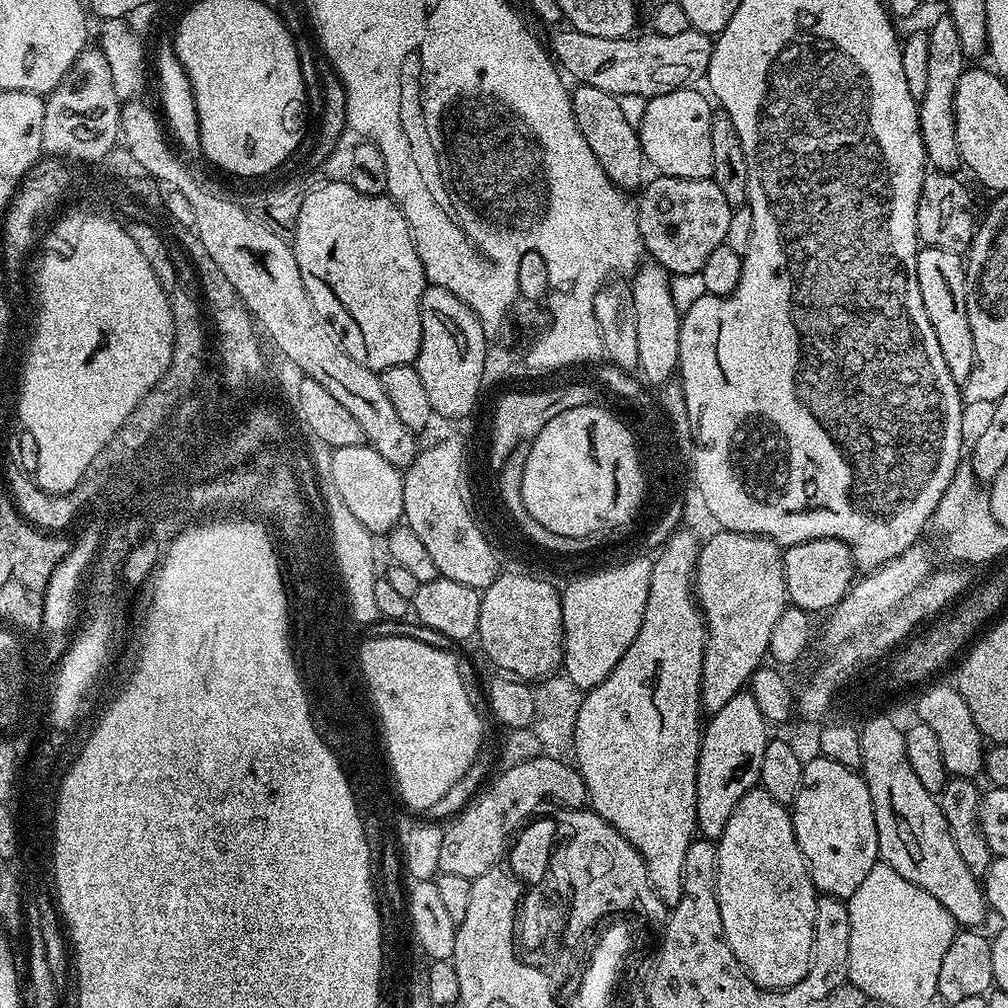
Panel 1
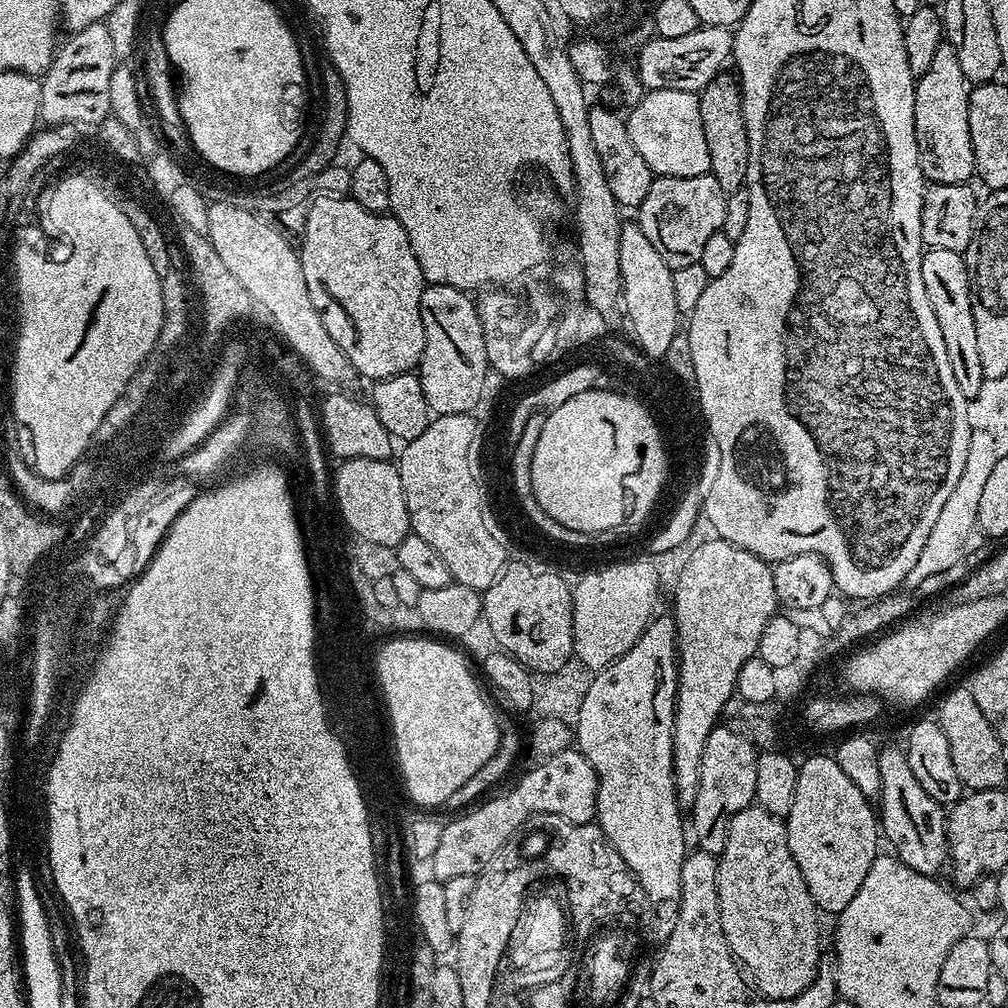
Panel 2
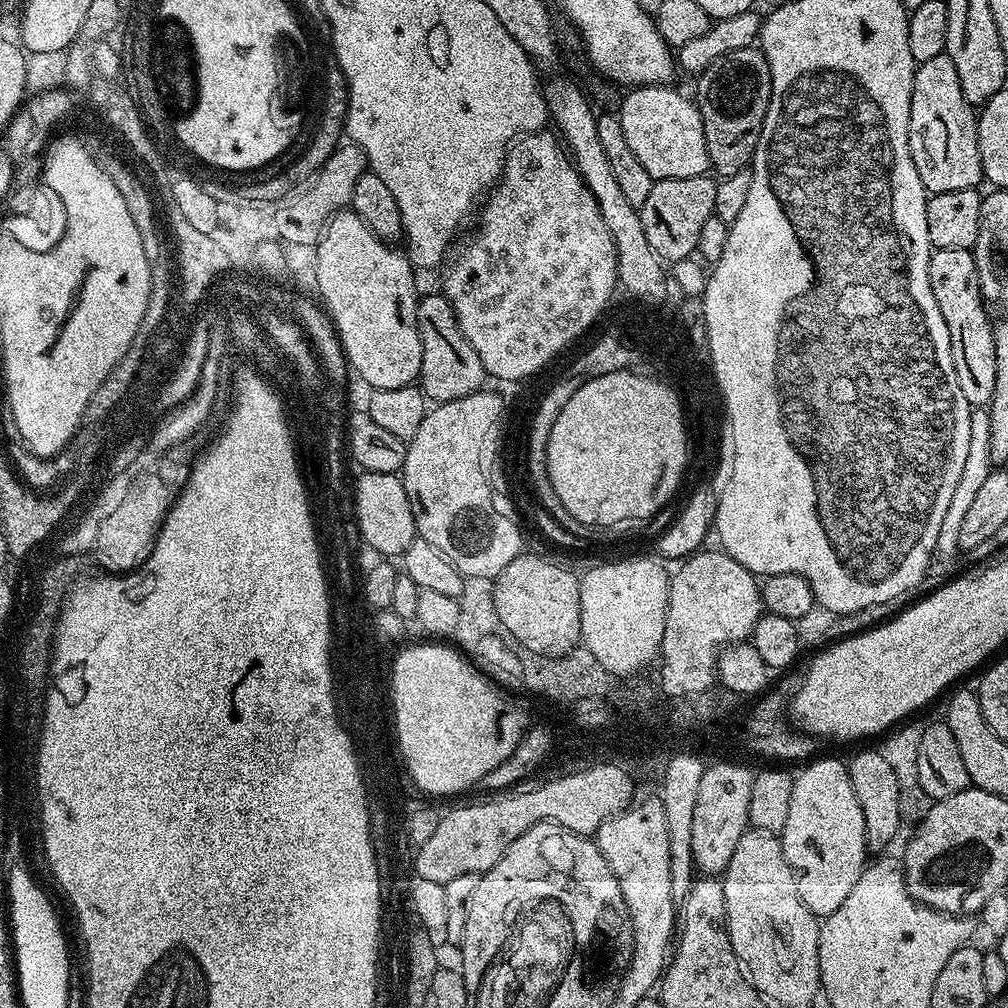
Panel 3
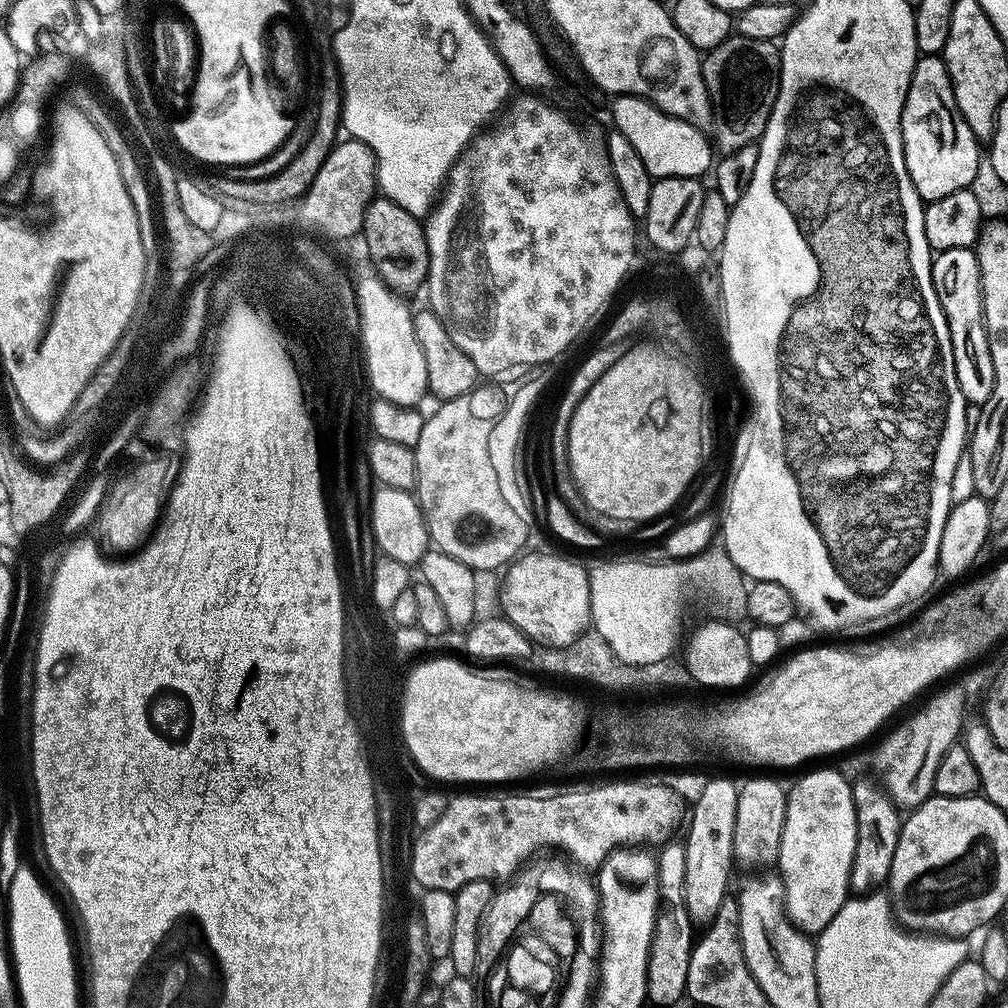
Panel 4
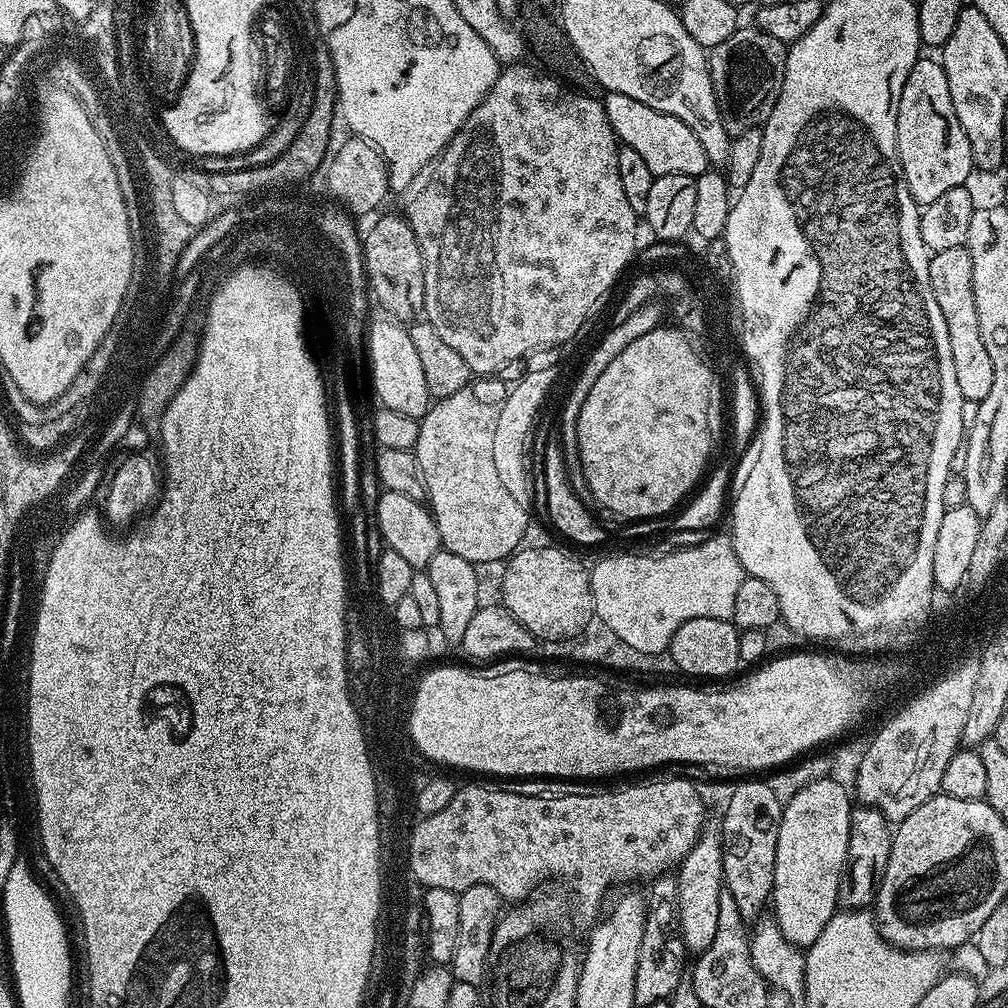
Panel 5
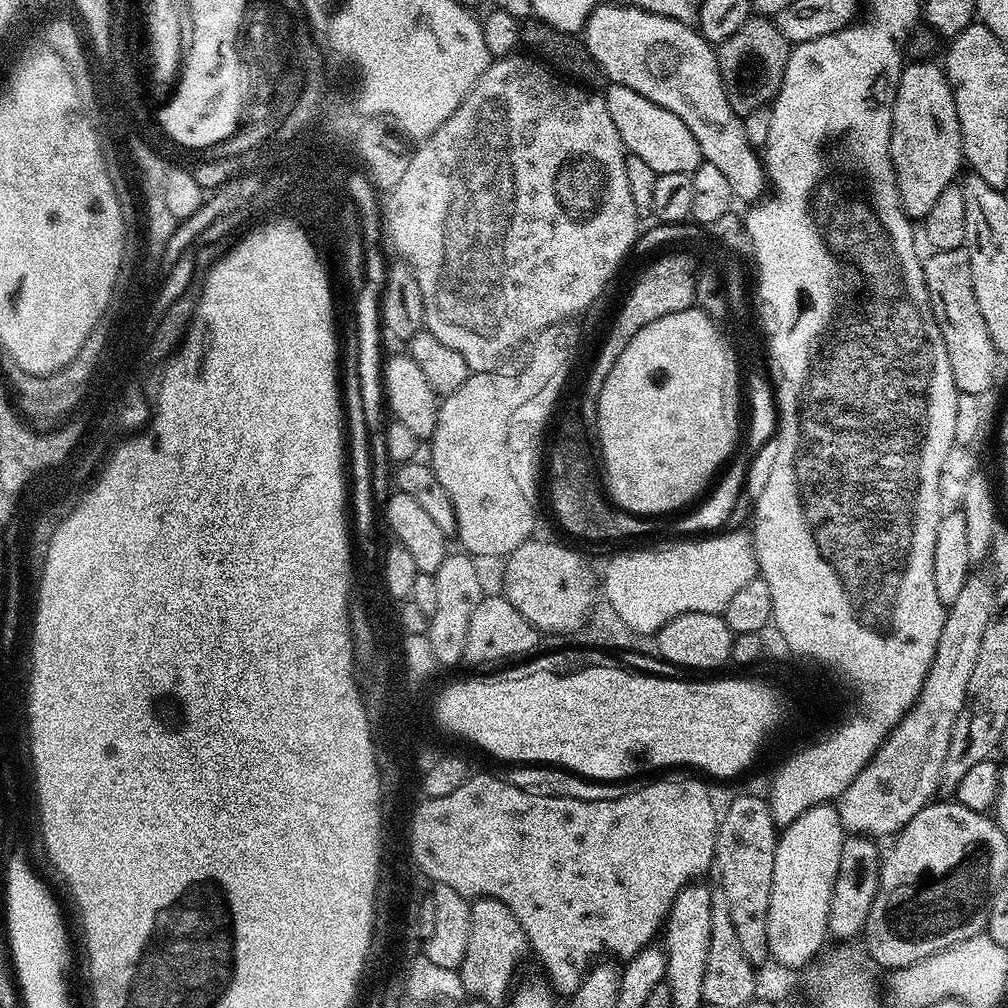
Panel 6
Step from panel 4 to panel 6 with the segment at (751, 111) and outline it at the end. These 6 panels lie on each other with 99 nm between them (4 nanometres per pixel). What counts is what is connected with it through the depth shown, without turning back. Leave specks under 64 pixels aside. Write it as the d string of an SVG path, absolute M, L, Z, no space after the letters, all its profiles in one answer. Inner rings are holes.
M753 15L716 48L716 61L720 67L720 76L724 80L724 89L730 106L741 117L750 114L750 110L771 105L782 86L786 74L790 45L787 38L778 30L775 19Z

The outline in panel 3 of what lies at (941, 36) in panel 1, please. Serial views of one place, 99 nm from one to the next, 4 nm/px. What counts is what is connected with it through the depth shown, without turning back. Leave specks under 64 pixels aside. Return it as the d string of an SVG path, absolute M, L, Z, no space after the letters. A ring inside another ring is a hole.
M948 55L917 64L912 97L908 141L918 178L929 193L976 188L984 180L976 133L977 113L966 102L958 82L958 70Z

